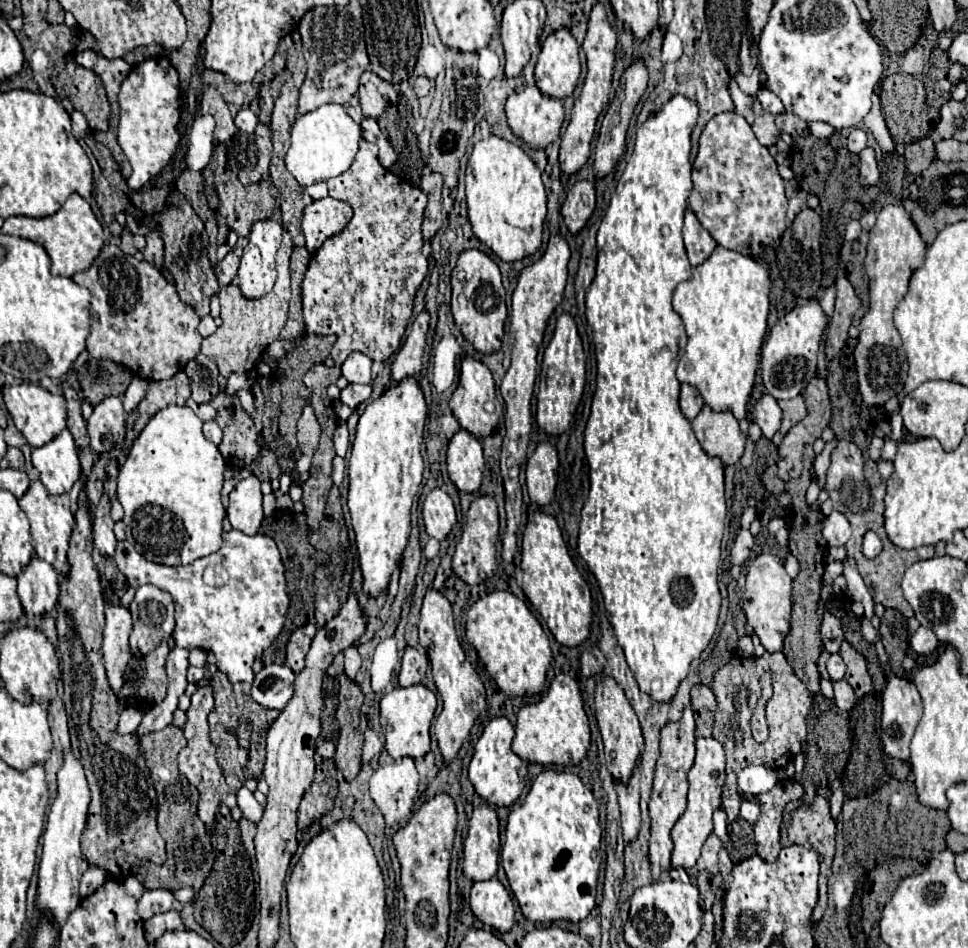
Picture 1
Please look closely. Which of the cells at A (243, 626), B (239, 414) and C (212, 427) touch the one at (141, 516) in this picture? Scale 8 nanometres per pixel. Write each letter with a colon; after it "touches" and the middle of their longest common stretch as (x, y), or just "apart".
A: touches (173, 566)
B: touches (222, 456)
C: touches (205, 436)

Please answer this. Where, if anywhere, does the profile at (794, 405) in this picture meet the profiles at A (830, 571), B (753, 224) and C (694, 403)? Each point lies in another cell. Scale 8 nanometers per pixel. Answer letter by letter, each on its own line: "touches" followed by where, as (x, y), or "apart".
A: apart
B: apart
C: apart

